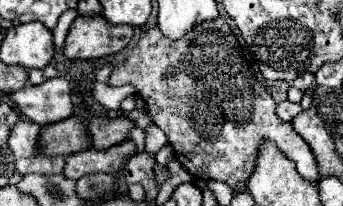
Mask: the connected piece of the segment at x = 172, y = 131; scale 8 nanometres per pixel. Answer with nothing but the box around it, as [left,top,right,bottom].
[109,18,319,190]

